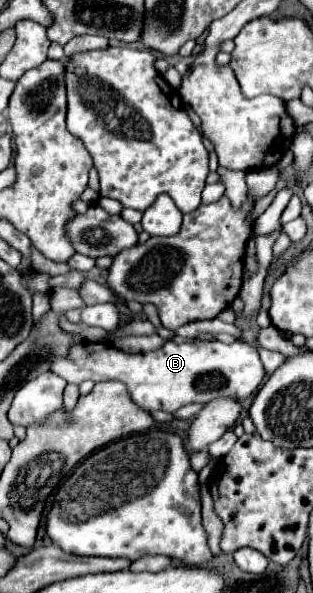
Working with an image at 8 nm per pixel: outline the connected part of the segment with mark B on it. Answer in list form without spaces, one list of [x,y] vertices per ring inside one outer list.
[[[194,339],[194,341],[186,341],[186,343],[166,341],[160,349],[150,351],[150,353],[138,353],[138,355],[122,353],[116,347],[112,347],[110,343],[86,343],[86,345],[82,343],[82,345],[74,345],[74,349],[70,349],[70,357],[66,357],[62,361],[54,361],[52,371],[74,385],[80,385],[86,379],[100,383],[100,381],[108,381],[108,377],[122,381],[128,387],[130,399],[140,409],[144,409],[144,411],[162,409],[168,413],[176,411],[178,407],[182,407],[186,403],[202,403],[204,405],[204,403],[212,401],[214,397],[224,397],[224,395],[246,399],[248,395],[252,395],[260,387],[260,383],[266,377],[266,369],[262,365],[262,361],[258,359],[258,353],[252,345],[248,345],[244,341],[234,341],[232,345],[224,345],[220,341],[202,341],[202,339]]]

